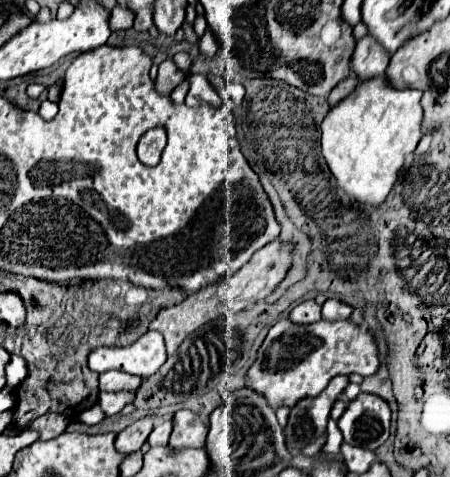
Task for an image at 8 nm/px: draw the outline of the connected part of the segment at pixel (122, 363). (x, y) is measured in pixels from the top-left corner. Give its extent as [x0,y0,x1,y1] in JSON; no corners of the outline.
[89,330,165,378]

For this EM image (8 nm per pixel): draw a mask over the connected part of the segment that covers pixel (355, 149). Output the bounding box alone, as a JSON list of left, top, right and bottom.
[321,76,421,206]

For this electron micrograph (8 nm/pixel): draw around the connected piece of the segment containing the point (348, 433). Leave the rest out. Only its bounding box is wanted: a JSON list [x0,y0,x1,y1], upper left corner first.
[337,392,389,450]

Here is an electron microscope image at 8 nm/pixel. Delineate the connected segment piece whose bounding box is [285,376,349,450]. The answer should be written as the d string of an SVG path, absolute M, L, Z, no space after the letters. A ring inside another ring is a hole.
M337 376L329 382L327 390L323 390L317 398L305 398L291 408L289 422L285 428L285 442L289 450L301 450L325 432L329 412L335 400L347 388L347 384L347 376Z

